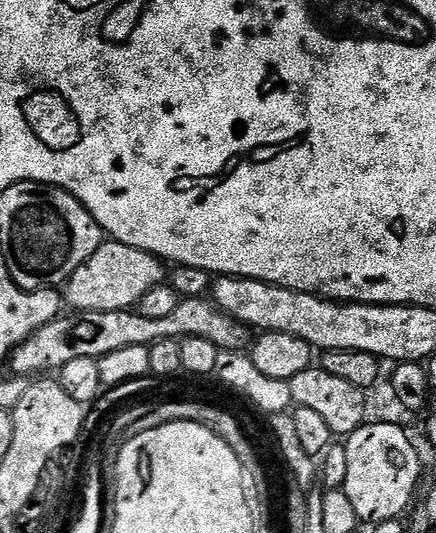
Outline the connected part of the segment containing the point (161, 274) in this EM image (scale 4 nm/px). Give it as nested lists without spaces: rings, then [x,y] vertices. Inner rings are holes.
[[[105,241],[94,253],[94,257],[90,257],[83,265],[75,271],[66,284],[66,303],[69,308],[76,311],[126,311],[135,308],[142,301],[142,297],[146,297],[146,293],[150,293],[150,289],[154,289],[160,283],[165,282],[166,267],[161,260],[157,259],[149,251],[142,249],[134,249],[125,243],[115,241]]]

